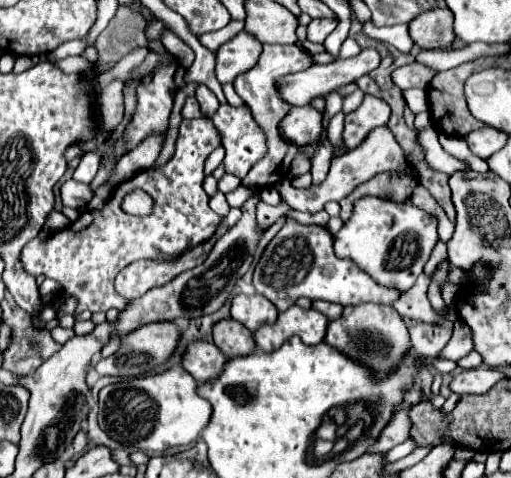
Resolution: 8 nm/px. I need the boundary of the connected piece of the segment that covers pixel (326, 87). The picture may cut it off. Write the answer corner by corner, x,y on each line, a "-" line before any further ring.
365,47
365,49
361,49
359,55
355,55
351,59
337,59
329,65
313,65
313,67
301,71
301,73
293,73
293,75
283,77
279,81
279,93
287,103
291,103
295,107
301,107
301,105
307,105
317,95
327,95
327,93
331,93
331,91
347,85
347,83
353,83
359,77
371,73
373,69
379,67
379,61
381,59
379,59
377,49
375,47

